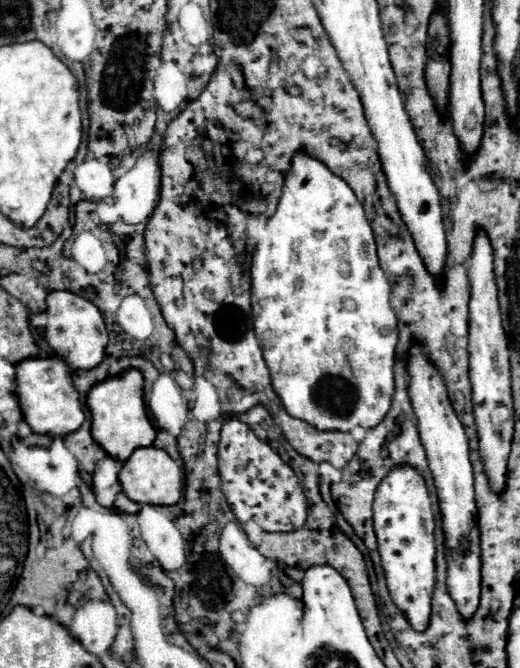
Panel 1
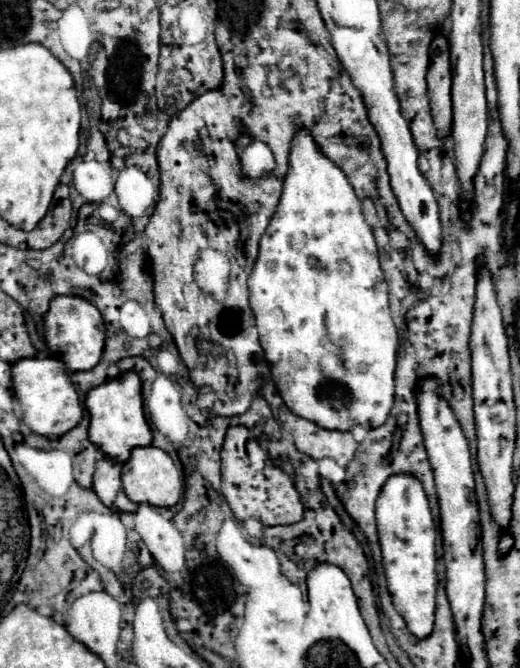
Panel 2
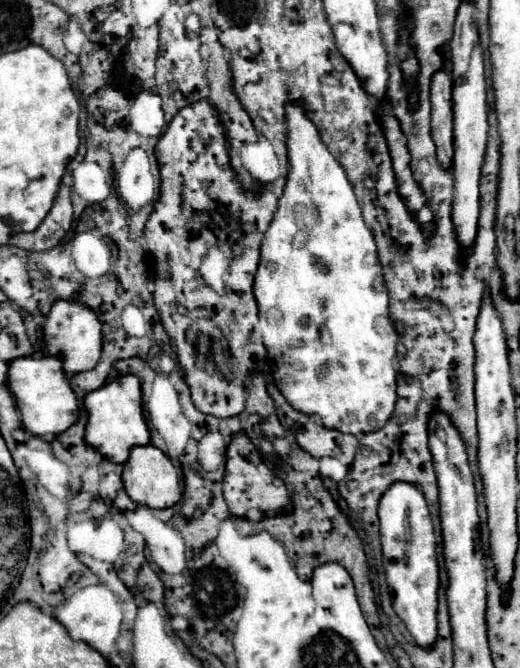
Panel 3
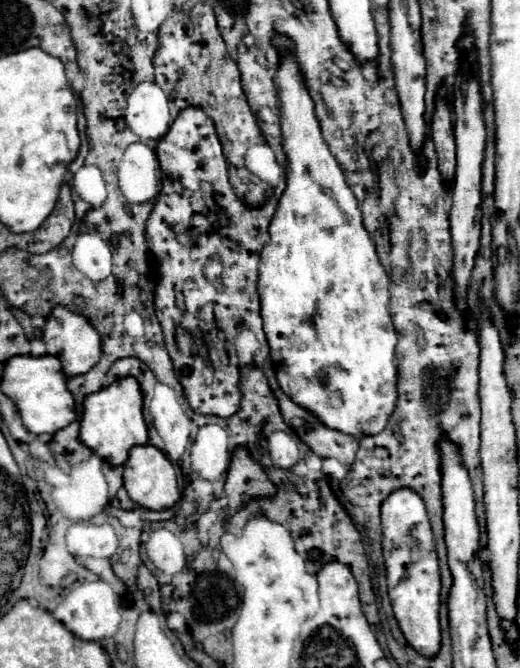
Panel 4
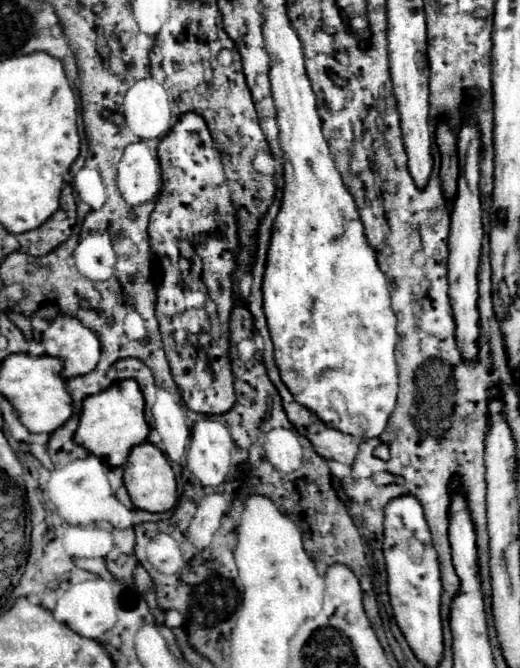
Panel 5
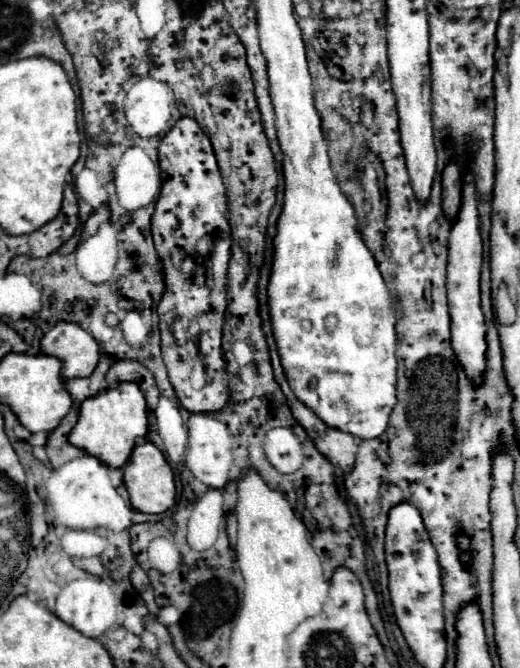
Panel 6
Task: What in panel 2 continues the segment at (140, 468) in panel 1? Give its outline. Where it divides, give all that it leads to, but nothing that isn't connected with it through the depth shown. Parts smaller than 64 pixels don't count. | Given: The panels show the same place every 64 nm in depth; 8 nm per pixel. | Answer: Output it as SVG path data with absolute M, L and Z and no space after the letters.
M144 446L134 448L128 462L122 466L122 490L132 502L146 502L150 506L174 506L183 495L184 483L182 471L174 466L172 458L156 448L156 446Z

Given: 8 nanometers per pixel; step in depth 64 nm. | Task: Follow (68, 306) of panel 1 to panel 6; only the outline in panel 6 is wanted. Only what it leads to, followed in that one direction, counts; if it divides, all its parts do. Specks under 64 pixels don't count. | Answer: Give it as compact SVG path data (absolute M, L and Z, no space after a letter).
M74 322L54 324L40 340L42 352L62 362L62 378L90 376L100 360L96 340Z

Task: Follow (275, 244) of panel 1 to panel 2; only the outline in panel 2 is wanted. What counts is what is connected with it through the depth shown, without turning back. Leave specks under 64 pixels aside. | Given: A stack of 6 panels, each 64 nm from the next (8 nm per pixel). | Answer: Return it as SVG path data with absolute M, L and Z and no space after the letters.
M298 130L292 150L290 150L290 168L284 178L284 190L278 202L278 208L266 228L266 236L260 238L258 258L250 276L250 306L256 316L256 328L260 334L260 344L264 348L266 360L270 362L272 380L284 400L288 404L288 410L300 418L312 420L314 424L320 424L320 428L328 430L352 430L354 426L364 426L366 430L378 428L384 424L384 420L390 414L390 408L394 404L394 368L396 368L396 348L398 348L398 332L388 308L388 286L378 262L378 250L376 240L372 234L372 228L366 224L362 216L360 202L348 184L344 172L332 164L316 146L308 130Z

